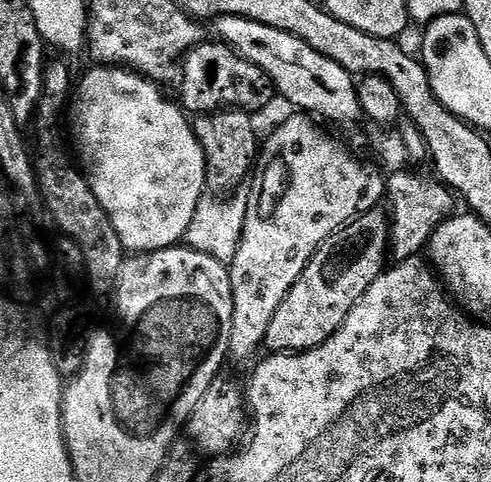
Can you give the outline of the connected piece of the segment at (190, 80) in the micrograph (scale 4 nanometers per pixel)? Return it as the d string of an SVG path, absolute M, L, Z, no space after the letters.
M205 40L184 55L178 70L179 86L179 105L192 116L210 114L213 110L257 112L274 99L274 87L266 72L219 40Z

